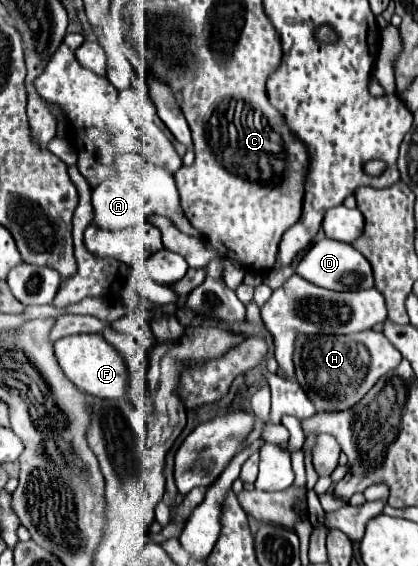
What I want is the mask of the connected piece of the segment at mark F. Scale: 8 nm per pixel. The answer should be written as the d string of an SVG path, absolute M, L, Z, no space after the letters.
M101 333L69 335L69 337L55 341L53 347L55 347L55 357L57 357L59 367L63 369L63 373L71 379L71 383L77 389L85 391L87 395L97 395L97 397L105 397L105 399L115 399L115 397L127 395L127 391L129 391L127 363L119 355L119 351L115 351L115 347L111 347L111 343L107 343L107 339L103 339Z

